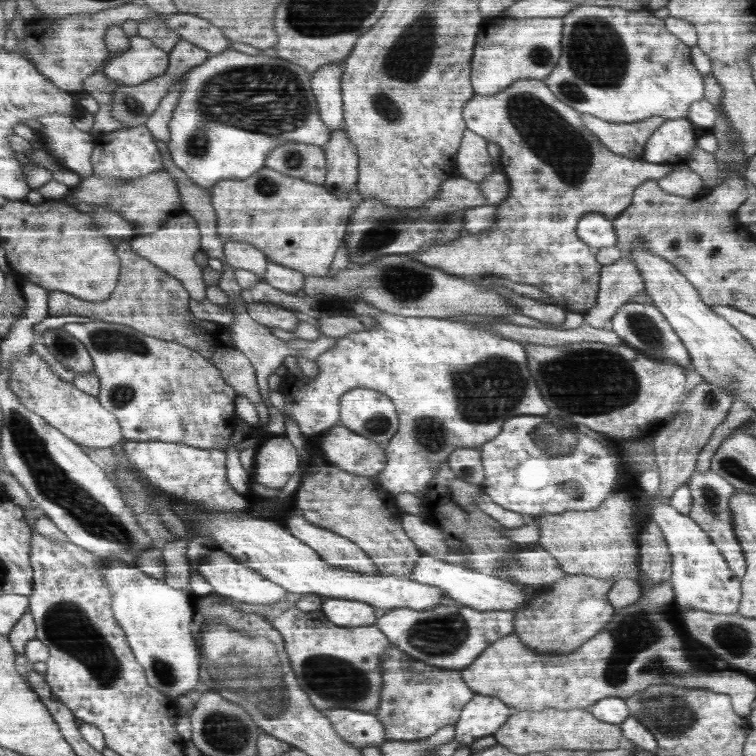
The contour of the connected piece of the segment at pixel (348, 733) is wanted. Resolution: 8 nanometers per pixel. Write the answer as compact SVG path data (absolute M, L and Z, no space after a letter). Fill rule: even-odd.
M348 708L326 709L324 713L342 739L356 746L360 751L366 746L379 747L387 740L385 727L376 714Z

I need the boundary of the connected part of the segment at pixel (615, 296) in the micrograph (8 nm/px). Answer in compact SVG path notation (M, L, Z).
M624 253L620 260L601 270L597 305L583 313L585 323L594 328L610 328L618 309L628 301L640 298L644 290L640 270L632 264L632 258Z

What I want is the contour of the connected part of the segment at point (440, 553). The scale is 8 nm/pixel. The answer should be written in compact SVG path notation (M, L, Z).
M408 513L402 516L401 522L409 538L416 543L420 552L435 556L442 561L454 559L453 553L445 542L444 534L432 523L426 523L422 517Z

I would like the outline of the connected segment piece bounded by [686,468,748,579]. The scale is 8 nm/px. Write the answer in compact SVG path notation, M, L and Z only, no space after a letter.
M711 468L704 473L694 472L686 483L693 494L693 510L688 514L689 518L694 519L704 528L709 534L709 538L724 553L729 567L741 579L748 570L748 564L745 562L744 548L741 547L741 541L737 539L736 524L733 518L732 497L737 492L737 488L723 475L719 475L717 471L712 471Z

